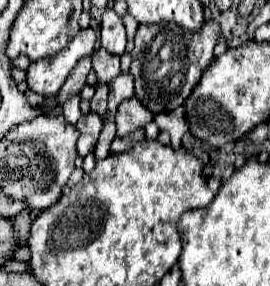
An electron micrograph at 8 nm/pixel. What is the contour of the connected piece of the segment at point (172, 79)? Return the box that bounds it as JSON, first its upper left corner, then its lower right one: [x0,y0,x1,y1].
[130,19,220,115]

